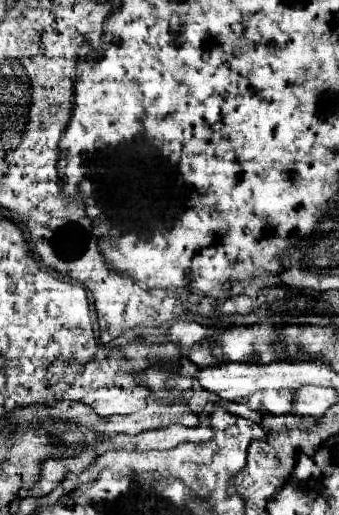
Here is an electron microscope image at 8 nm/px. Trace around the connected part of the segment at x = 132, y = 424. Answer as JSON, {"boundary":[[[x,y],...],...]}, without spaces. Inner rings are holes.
{"boundary":[[[148,398],[146,408],[126,414],[126,416],[110,416],[110,418],[98,418],[98,432],[100,434],[140,434],[144,430],[160,430],[172,424],[182,426],[196,426],[198,418],[194,412],[190,412],[184,402],[178,404],[158,404],[152,398]]]}

